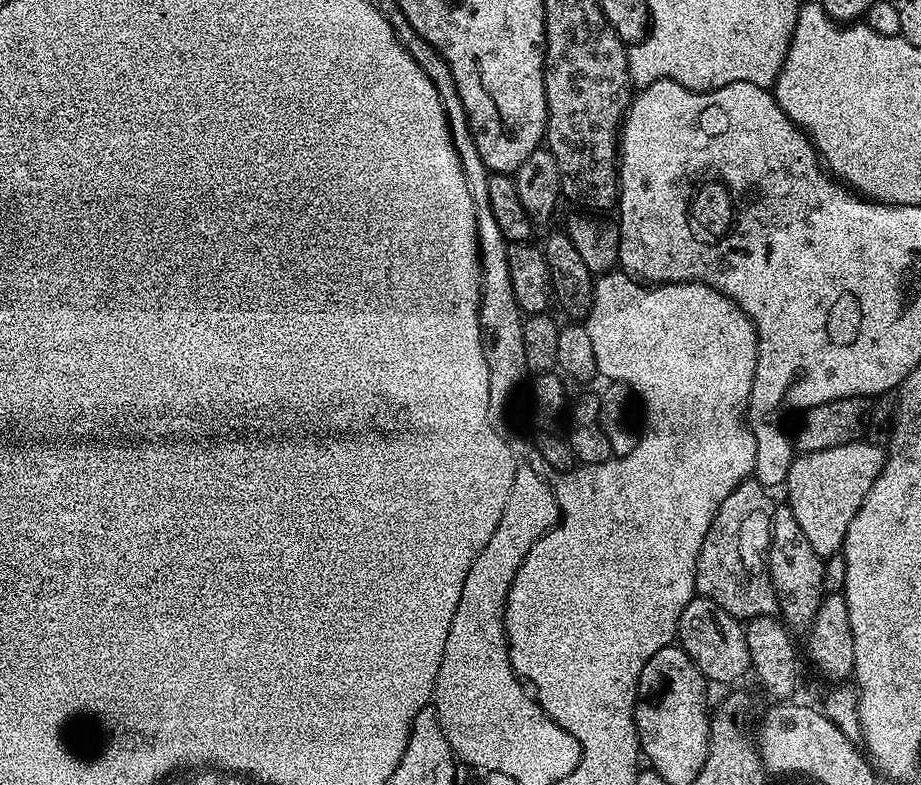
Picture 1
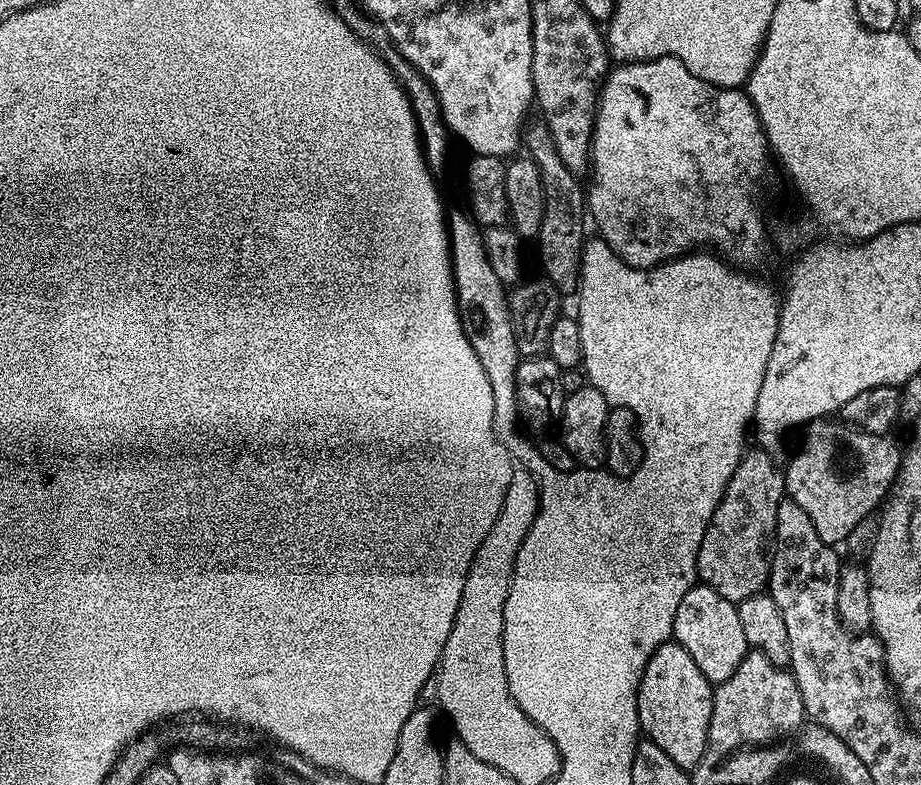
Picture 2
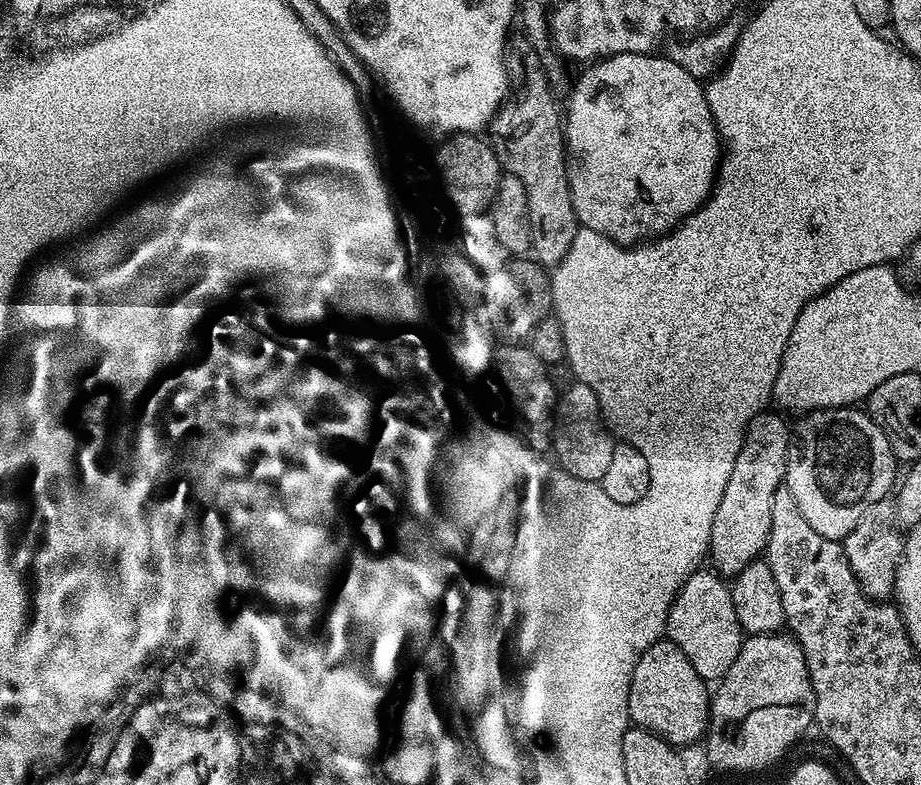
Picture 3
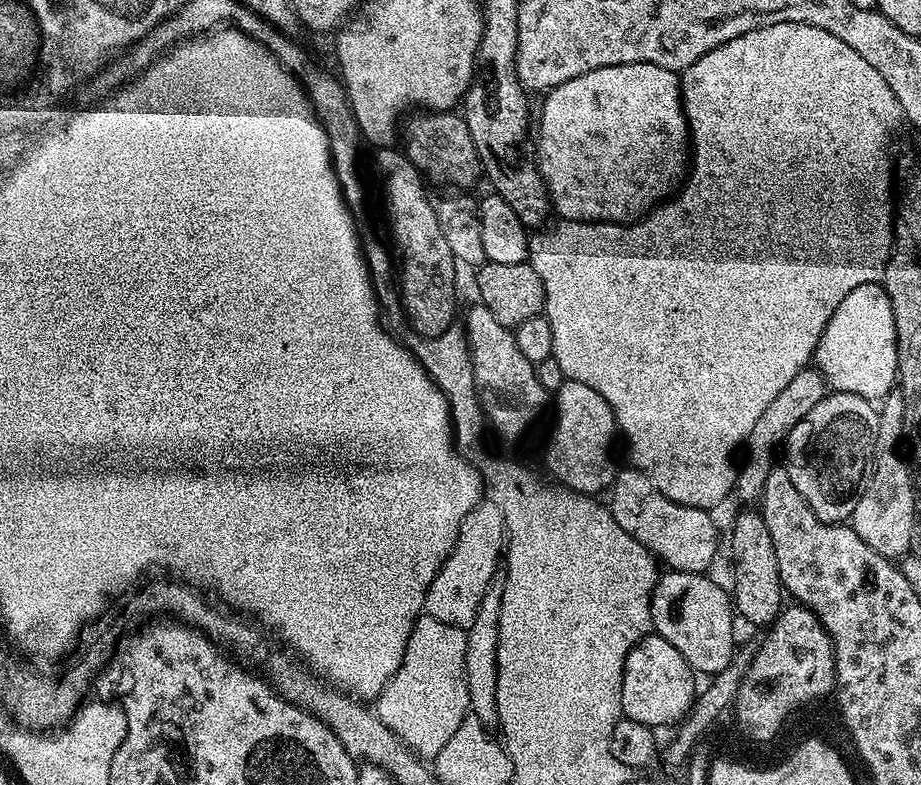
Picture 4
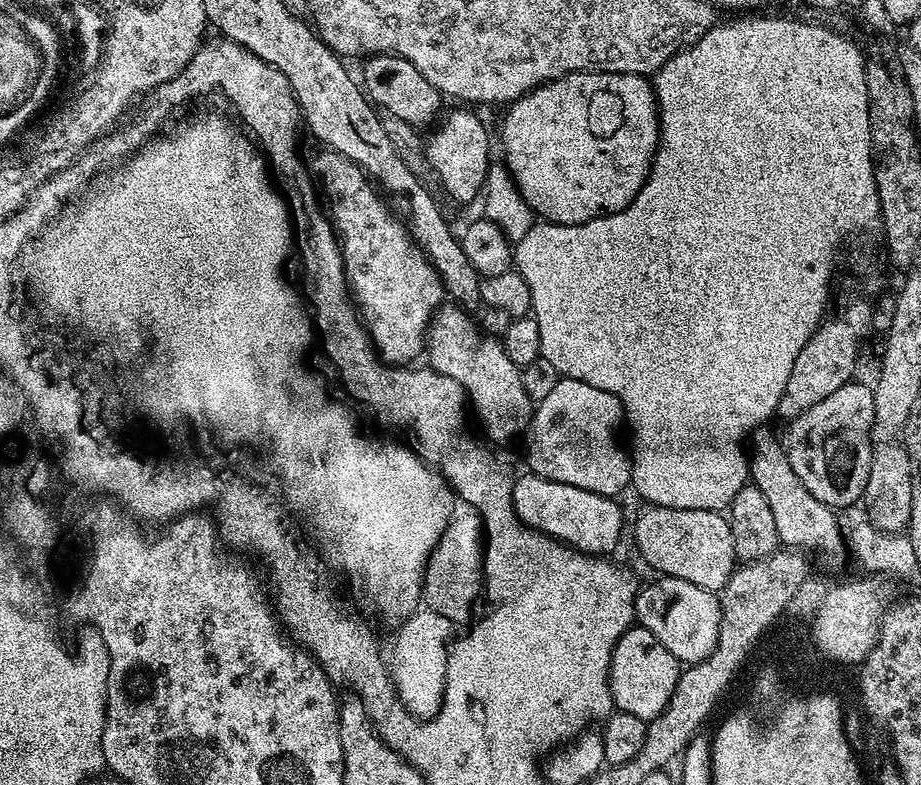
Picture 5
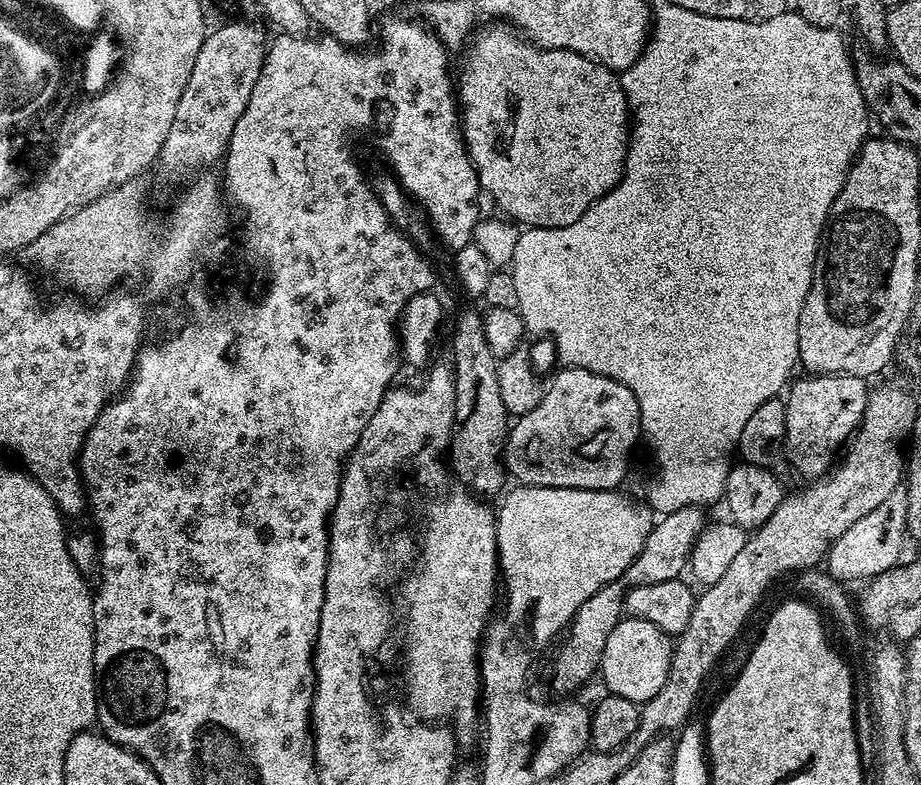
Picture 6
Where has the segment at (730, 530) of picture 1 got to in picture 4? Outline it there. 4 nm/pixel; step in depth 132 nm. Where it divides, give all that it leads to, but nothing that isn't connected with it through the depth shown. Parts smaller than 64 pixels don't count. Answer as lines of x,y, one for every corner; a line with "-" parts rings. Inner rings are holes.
805,366
798,374
794,374
792,381
783,390
778,390
778,398
766,406
766,411
754,422
754,430
750,430
746,441
746,451
742,456
742,463
736,473
736,486
734,496
740,500
759,501
762,490
766,486
766,478
770,478
770,470
774,467
772,460
776,451
781,451
782,445
787,441
790,430
805,416
826,394
826,385
823,376
816,371
815,367

